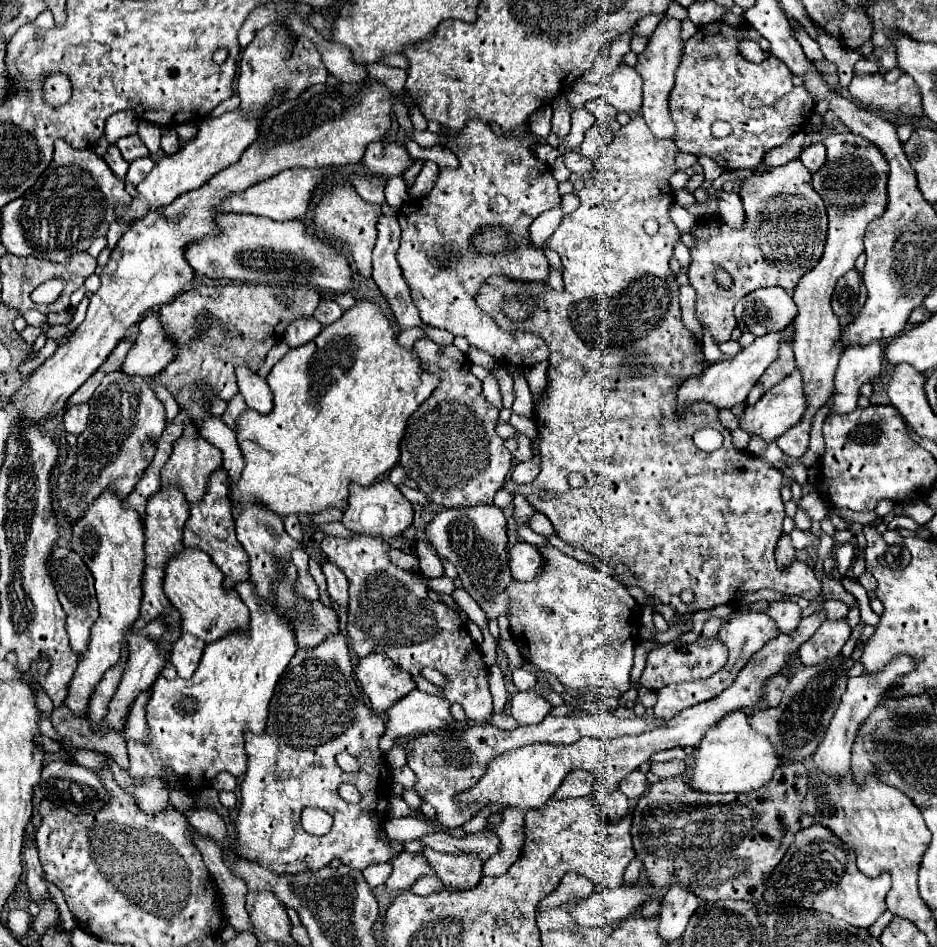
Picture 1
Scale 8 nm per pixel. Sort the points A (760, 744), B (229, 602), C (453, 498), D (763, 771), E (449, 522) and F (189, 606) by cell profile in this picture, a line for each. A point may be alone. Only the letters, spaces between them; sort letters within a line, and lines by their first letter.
A D
B F
C
E

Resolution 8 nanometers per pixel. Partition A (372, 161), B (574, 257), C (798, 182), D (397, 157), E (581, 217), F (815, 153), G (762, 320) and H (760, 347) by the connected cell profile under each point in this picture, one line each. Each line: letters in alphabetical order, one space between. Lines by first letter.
A D
B E
C
F
G
H

